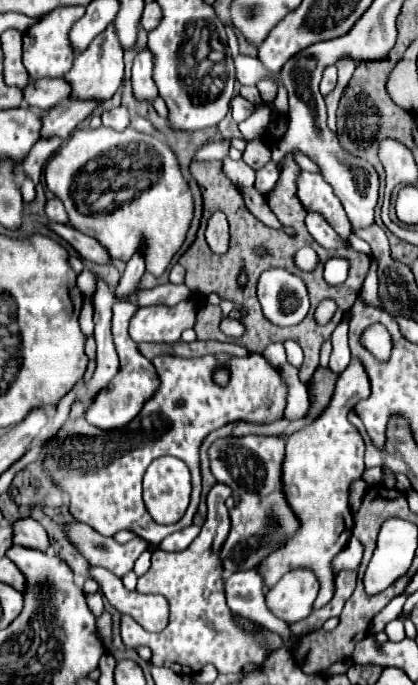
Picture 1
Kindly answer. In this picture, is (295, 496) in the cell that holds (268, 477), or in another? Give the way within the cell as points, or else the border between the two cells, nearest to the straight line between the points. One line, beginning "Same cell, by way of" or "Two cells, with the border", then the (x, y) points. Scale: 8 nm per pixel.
Two cells, with the border (299, 524), (296, 515), (293, 515), (282, 492), (280, 478), (284, 455)

